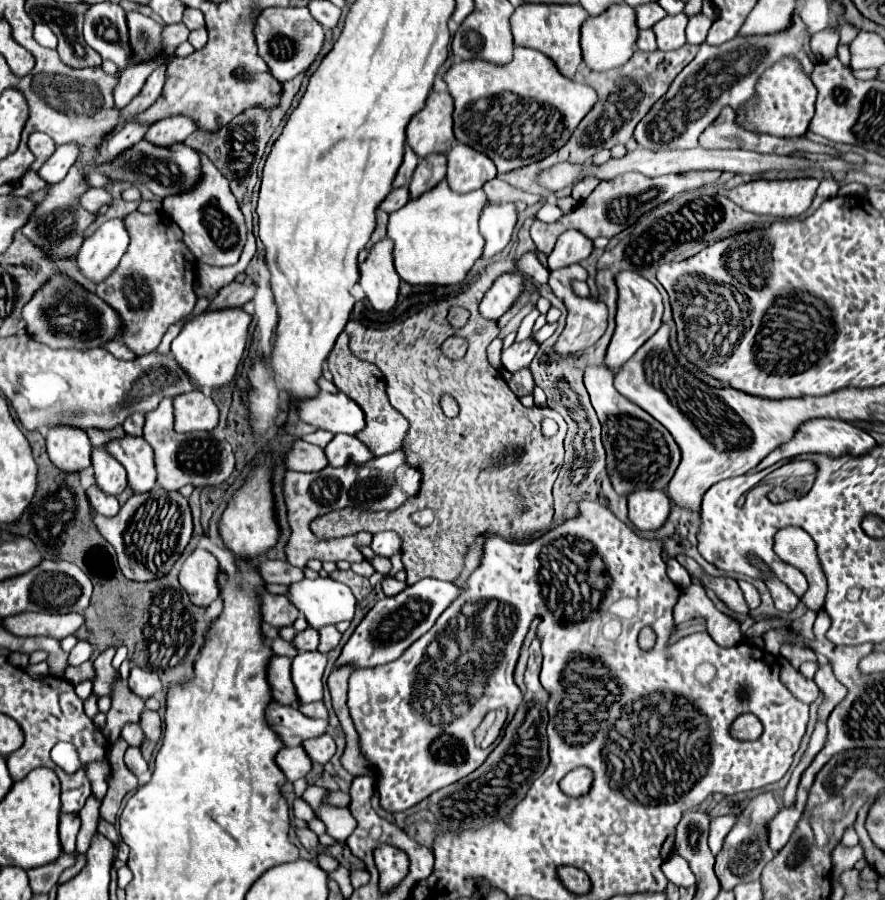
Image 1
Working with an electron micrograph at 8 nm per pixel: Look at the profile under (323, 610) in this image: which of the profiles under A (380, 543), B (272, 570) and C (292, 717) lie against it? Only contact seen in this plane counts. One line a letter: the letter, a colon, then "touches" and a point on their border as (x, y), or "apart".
A: apart
B: touches (296, 581)
C: apart

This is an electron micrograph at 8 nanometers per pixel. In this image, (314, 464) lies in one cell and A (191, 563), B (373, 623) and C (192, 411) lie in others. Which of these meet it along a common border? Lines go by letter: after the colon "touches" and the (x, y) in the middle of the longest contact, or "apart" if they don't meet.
A: apart
B: apart
C: apart

